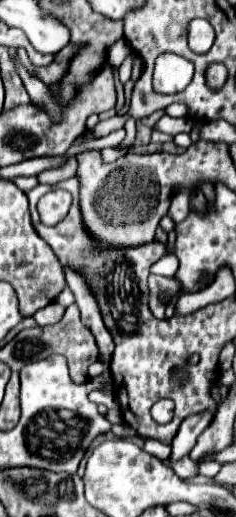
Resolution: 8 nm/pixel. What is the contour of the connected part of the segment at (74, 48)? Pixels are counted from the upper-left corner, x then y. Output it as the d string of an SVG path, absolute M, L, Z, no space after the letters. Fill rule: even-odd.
M69 44L67 48L63 48L59 54L55 54L55 60L49 64L49 66L43 66L43 68L37 68L37 66L33 66L31 64L31 60L29 60L29 56L27 56L27 52L21 48L21 50L17 50L17 58L19 58L19 62L33 74L33 76L37 76L41 82L45 82L45 84L53 84L53 82L59 82L63 76L65 76L65 72L69 70L69 60L79 52L81 48L77 46L77 44Z

